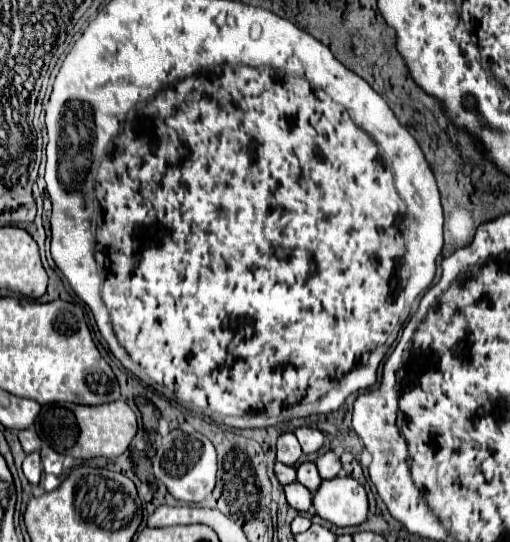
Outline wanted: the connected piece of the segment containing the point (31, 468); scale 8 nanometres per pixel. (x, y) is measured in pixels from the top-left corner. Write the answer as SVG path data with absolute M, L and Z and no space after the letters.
M39 452L27 454L27 458L25 458L25 462L23 462L23 472L25 472L25 478L27 478L31 484L39 484L39 478L41 478L41 472L43 472Z

